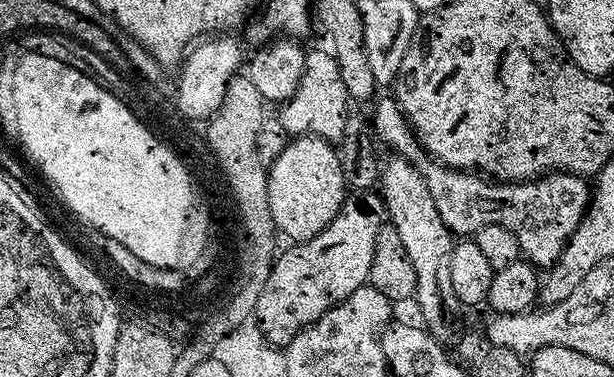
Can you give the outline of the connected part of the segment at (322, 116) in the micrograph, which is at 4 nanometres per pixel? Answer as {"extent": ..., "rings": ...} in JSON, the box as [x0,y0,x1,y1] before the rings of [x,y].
{"extent":[277,50,349,141],"rings":[[[330,50],[306,52],[305,69],[301,73],[301,85],[297,93],[278,108],[277,117],[285,125],[288,136],[315,135],[318,139],[339,141],[349,131],[347,103],[349,96],[345,81],[341,81],[339,66]]]}

